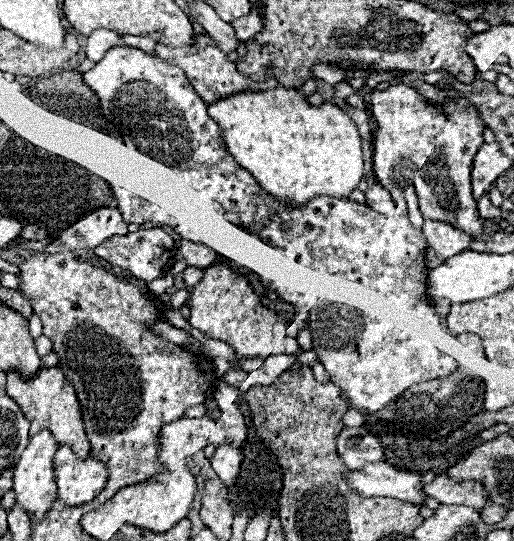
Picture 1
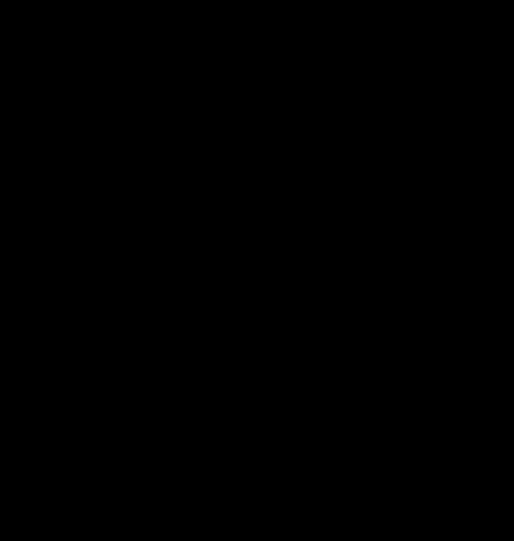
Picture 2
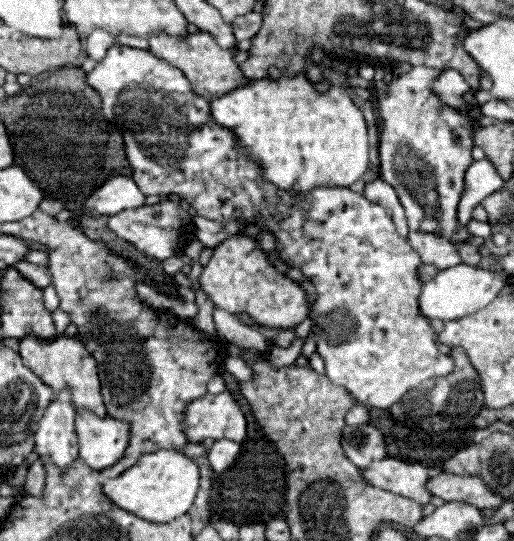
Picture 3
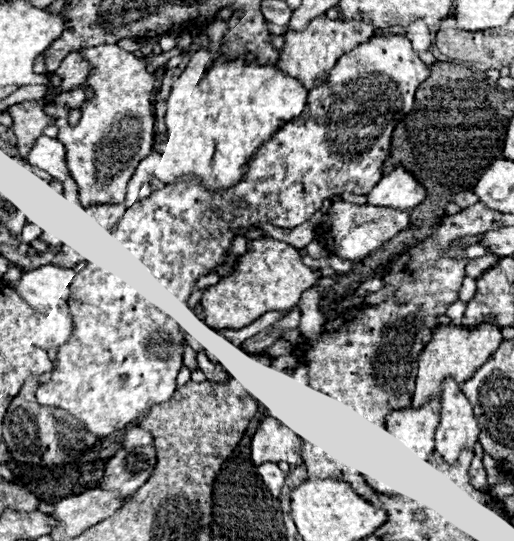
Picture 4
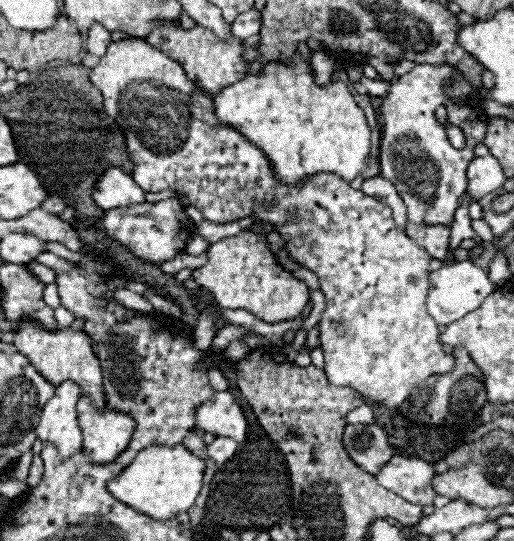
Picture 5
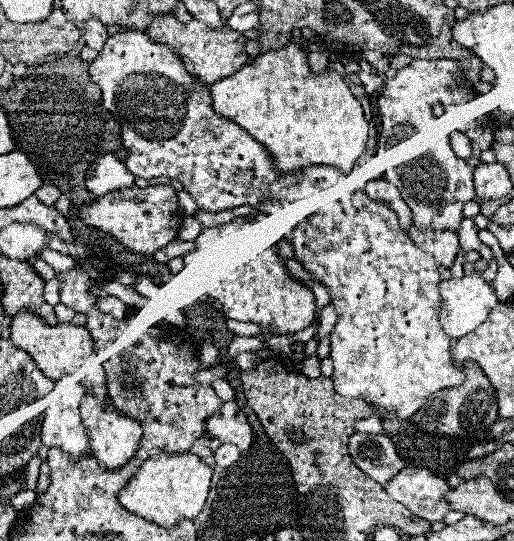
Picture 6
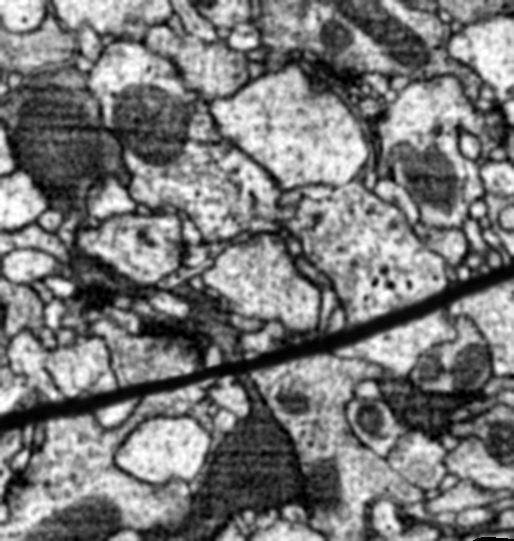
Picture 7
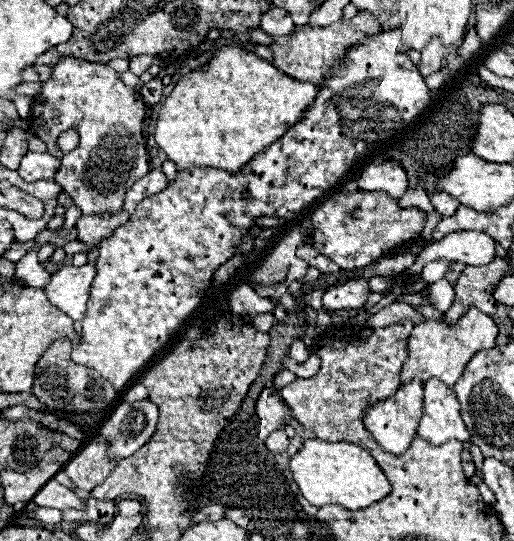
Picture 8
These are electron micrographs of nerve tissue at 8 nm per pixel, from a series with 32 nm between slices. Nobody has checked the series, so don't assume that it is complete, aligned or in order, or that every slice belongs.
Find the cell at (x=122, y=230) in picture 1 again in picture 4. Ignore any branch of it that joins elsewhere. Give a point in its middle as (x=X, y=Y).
(x=397, y=189)

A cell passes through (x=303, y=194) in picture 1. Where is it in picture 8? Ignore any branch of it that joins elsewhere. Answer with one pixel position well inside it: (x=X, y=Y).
(x=220, y=117)

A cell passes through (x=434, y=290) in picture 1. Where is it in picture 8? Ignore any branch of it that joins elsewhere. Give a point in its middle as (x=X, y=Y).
(x=68, y=288)

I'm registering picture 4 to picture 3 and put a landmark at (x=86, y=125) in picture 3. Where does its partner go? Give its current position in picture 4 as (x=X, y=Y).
(x=430, y=120)

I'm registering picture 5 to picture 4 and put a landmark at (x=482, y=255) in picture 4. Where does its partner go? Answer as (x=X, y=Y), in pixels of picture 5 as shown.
(x=36, y=263)

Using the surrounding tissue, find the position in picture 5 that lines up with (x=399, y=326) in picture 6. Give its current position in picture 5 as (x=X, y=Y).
(x=390, y=312)

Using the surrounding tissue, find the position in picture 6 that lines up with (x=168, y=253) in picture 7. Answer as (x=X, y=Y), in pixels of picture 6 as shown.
(x=164, y=223)

